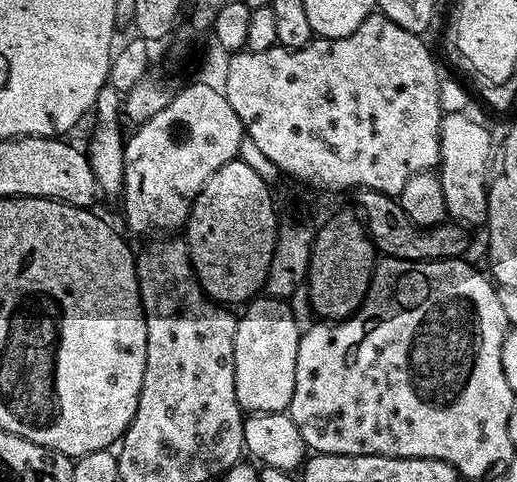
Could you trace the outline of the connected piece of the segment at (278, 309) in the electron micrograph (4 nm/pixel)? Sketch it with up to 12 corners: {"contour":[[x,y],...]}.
{"contour":[[286,300],[235,322],[237,403],[290,410],[300,334]]}

